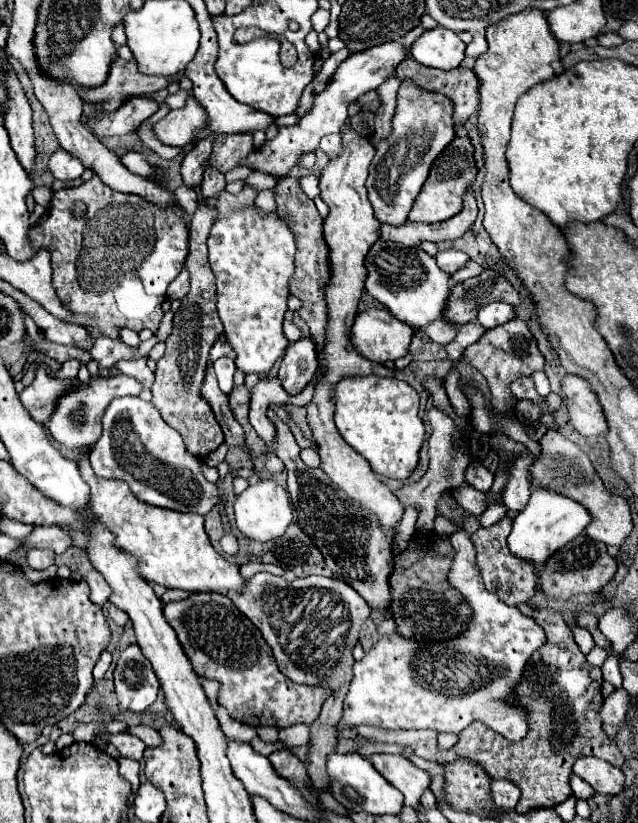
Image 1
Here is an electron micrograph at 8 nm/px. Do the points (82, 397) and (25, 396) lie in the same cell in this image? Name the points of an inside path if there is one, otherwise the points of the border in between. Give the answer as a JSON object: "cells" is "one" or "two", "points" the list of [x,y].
{"cells":"two","points":[[44,427],[45,424],[48,424],[52,413],[55,412],[60,397],[63,397],[69,390],[77,388],[80,384]]}

